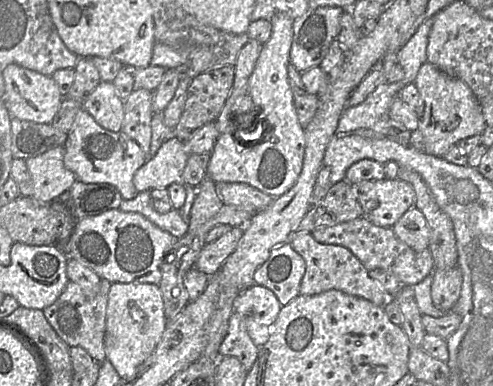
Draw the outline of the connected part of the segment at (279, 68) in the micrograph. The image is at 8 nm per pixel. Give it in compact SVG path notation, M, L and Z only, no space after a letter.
M277 12L271 17L270 23L272 27L271 36L263 44L254 70L248 80L249 94L256 108L263 115L260 123L255 126L255 129L260 128L262 136L258 141L244 140L241 142L228 132L219 133L210 154L207 174L215 183L245 183L274 198L278 198L288 192L298 180L303 168L306 140L305 129L298 120L288 77L290 50L293 40L293 19L284 13Z

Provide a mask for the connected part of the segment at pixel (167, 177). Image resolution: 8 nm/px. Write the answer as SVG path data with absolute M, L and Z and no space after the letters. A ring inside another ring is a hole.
M177 137L168 140L135 172L133 184L136 190L166 189L172 183L181 182L188 157L182 140Z

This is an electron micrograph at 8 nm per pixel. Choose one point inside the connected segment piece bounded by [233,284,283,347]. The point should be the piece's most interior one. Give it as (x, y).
(259, 306)

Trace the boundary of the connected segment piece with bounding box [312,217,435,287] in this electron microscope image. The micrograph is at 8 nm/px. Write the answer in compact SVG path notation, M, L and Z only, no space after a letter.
M365 217L333 226L319 227L312 232L312 236L320 243L339 245L349 249L369 272L375 269L386 270L392 273L403 286L413 287L435 269L429 248L416 252L400 241L392 228L376 226Z

